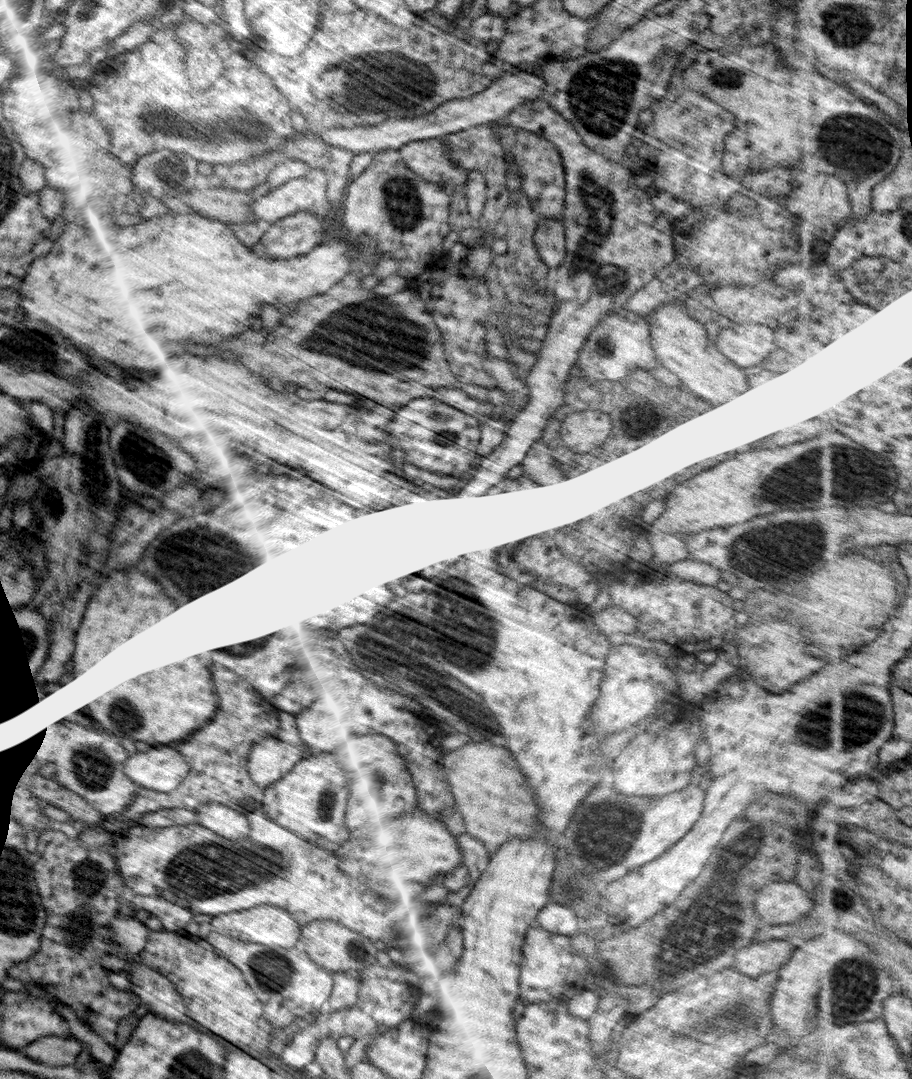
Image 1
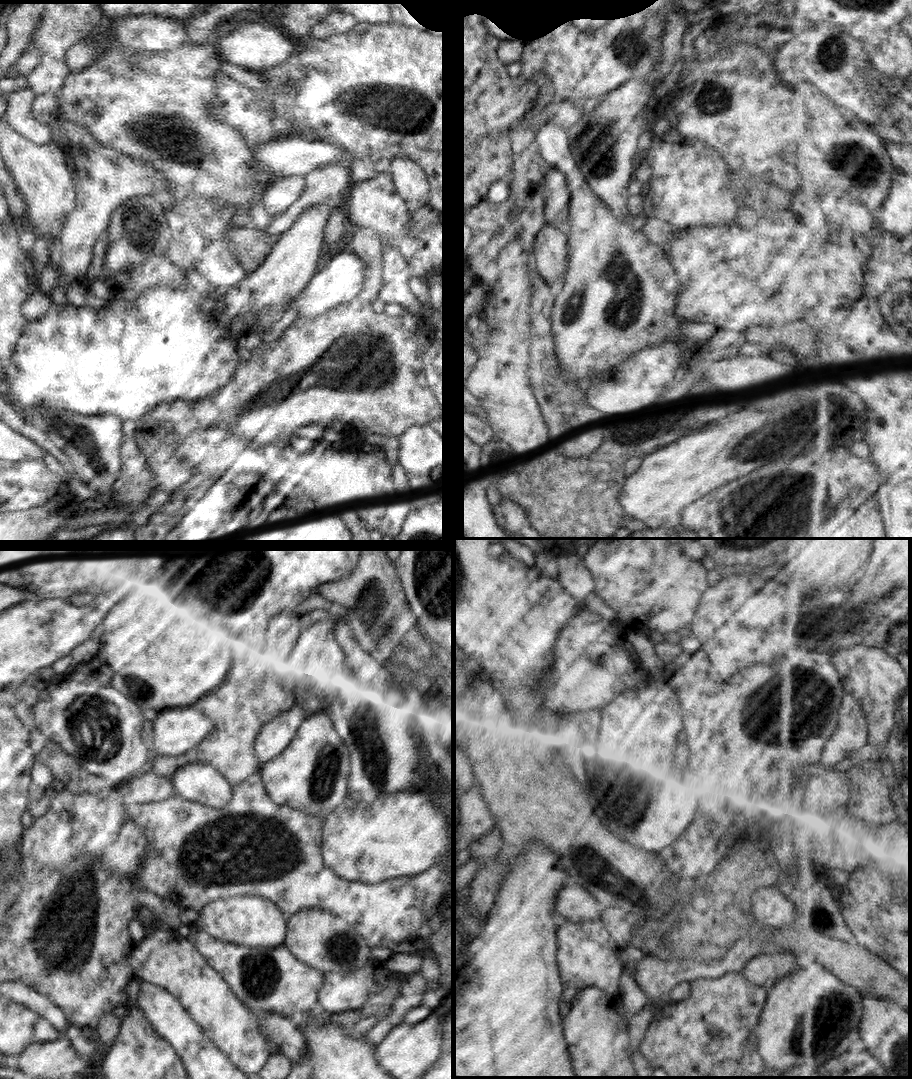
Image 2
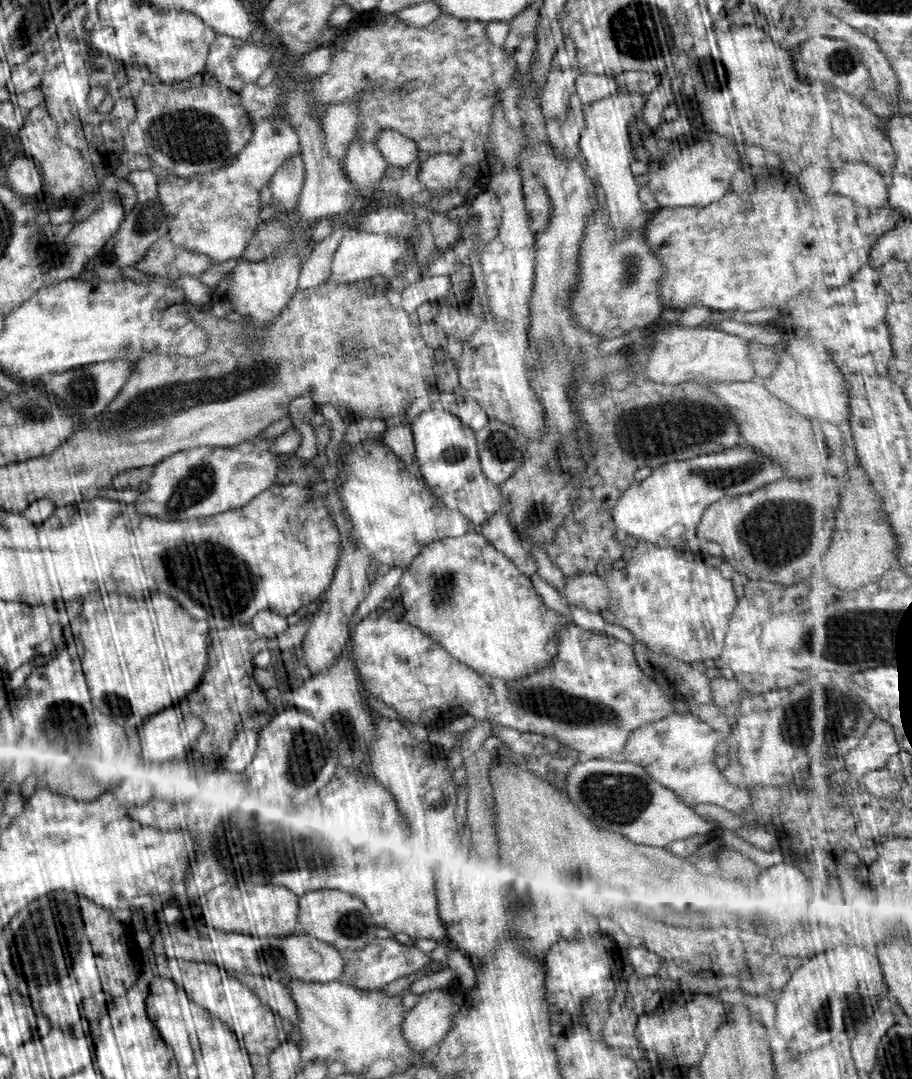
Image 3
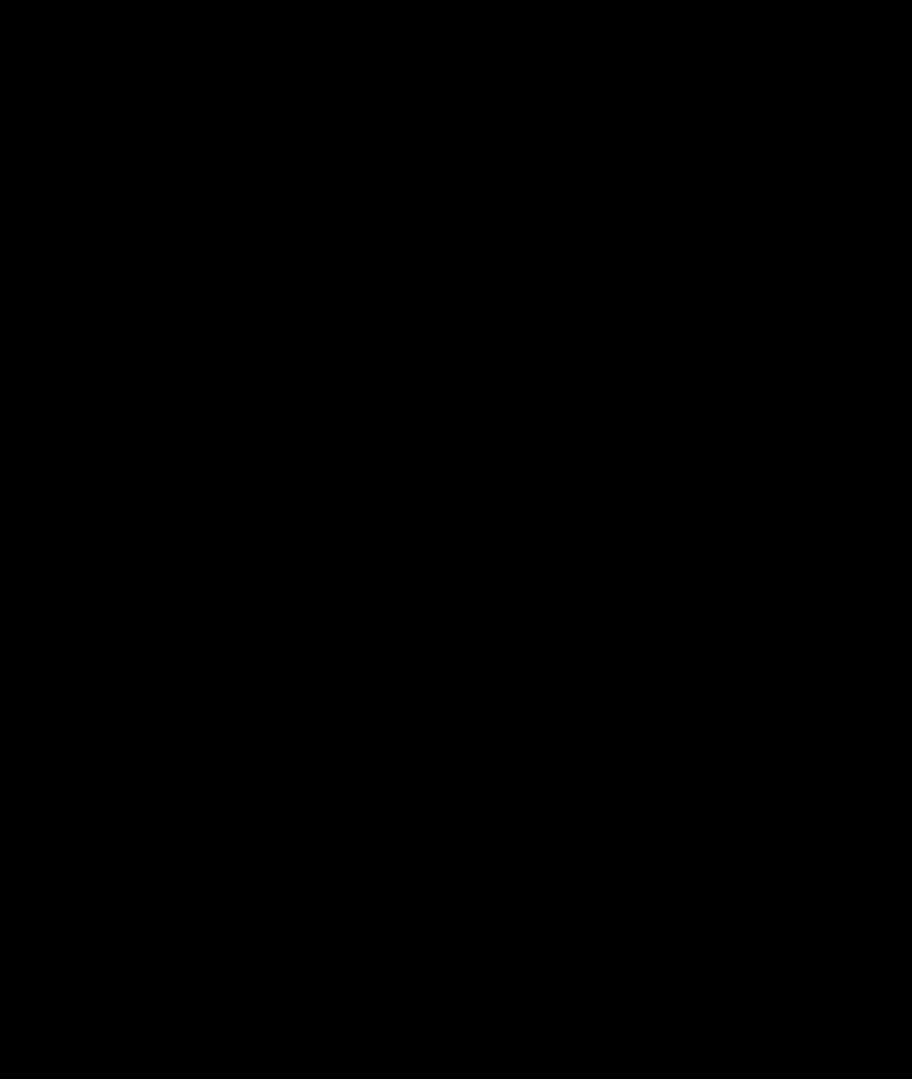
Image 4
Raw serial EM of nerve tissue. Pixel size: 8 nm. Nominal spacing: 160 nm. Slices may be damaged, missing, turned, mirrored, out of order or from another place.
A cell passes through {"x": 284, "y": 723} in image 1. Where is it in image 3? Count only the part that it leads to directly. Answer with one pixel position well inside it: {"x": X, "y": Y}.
{"x": 241, "y": 752}

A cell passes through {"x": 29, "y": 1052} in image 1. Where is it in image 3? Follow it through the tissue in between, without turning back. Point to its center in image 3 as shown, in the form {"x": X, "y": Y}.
{"x": 36, "y": 1063}

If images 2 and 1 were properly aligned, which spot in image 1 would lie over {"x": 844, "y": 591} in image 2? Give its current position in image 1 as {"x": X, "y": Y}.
{"x": 885, "y": 616}

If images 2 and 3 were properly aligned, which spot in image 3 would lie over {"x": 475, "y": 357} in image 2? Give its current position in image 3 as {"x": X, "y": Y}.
{"x": 467, "y": 343}

